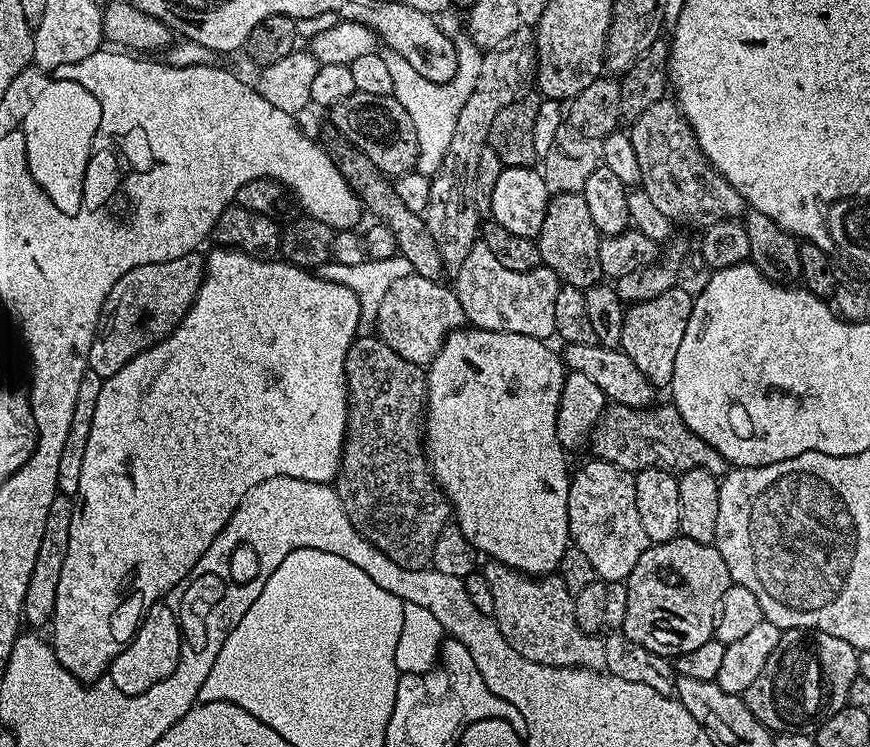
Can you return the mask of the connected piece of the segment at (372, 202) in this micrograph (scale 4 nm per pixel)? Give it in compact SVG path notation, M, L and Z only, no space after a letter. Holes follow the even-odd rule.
M325 127L324 132L327 147L334 153L335 159L339 161L340 173L348 179L350 187L356 191L360 198L360 203L365 209L373 212L373 217L387 218L388 229L394 234L396 239L396 251L402 258L406 258L412 265L414 272L422 278L440 280L445 275L442 254L438 254L438 246L434 246L434 238L430 238L430 230L426 230L426 222L421 213L414 210L406 210L402 200L393 188L393 183L389 177L385 176L362 154L346 137L340 135L335 128ZM336 151L336 152L335 152ZM384 216L392 216L390 218Z

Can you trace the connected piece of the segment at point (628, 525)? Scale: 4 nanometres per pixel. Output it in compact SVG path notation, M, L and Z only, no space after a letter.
M595 458L588 461L580 469L571 473L568 481L568 534L571 543L594 566L597 577L605 582L613 580L627 581L634 570L638 558L648 549L649 541L646 538L646 529L638 515L638 502L636 501L636 477L631 472L614 466L614 462L606 462Z

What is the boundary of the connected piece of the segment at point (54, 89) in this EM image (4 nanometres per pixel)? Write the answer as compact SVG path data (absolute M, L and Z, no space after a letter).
M74 78L64 80L51 79L45 90L38 94L37 101L30 106L20 130L24 134L27 148L28 172L34 178L37 187L50 198L51 204L62 212L65 219L76 217L84 204L85 172L88 169L92 153L93 139L101 124L101 104L99 97L90 94L87 85Z

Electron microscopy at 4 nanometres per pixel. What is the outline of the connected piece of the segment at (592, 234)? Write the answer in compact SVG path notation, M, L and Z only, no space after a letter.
M581 193L551 195L535 242L539 246L541 265L555 274L563 285L568 284L583 290L603 279L601 263L596 256L601 239L602 235L597 230Z

